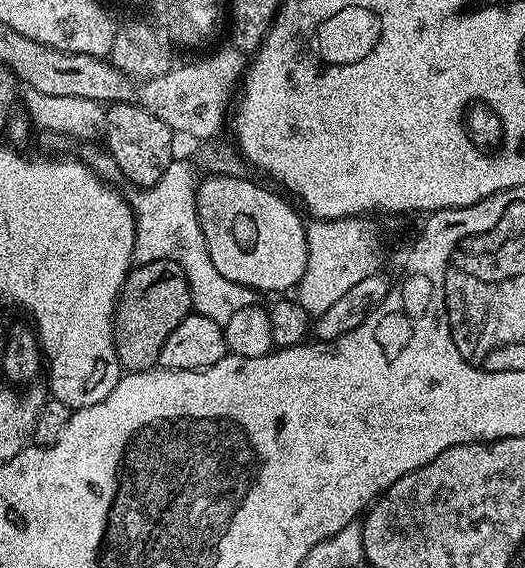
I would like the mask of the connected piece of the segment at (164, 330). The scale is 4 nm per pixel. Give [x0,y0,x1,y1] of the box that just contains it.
[112,260,193,372]

